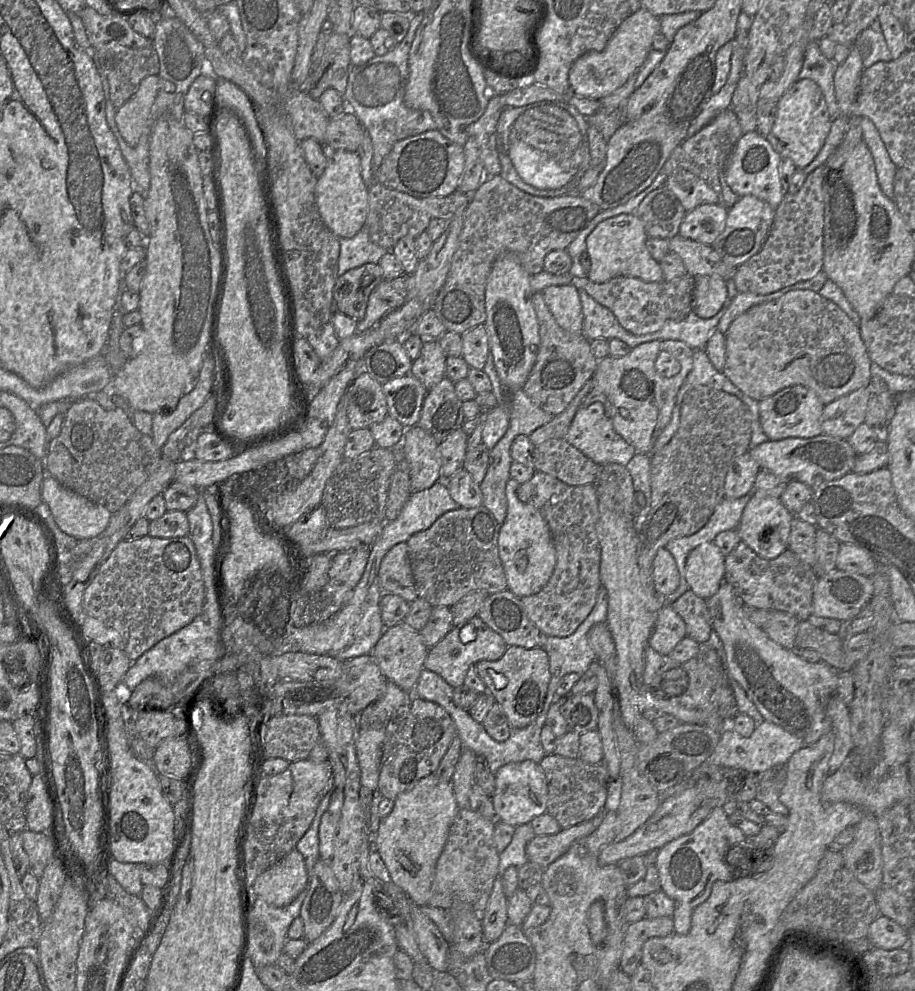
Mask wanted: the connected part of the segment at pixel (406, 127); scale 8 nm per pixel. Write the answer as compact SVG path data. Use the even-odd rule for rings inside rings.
M423 11L412 13L410 27L405 38L393 50L382 56L375 55L365 64L351 66L349 70L347 87L343 96L349 109L357 116L371 137L374 152L373 175L397 141L437 129L437 124L429 111L411 109L404 103L405 86L409 77L409 52L423 19Z

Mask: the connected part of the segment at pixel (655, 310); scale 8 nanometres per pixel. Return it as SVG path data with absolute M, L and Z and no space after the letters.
M618 276L604 283L594 283L588 277L573 277L570 284L583 289L596 302L608 308L619 324L633 335L654 333L670 320L662 282L645 282L636 277Z

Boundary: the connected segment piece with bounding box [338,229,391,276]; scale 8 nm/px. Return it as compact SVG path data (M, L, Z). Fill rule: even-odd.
M361 229L352 238L338 239L340 244L338 276L366 263L379 263L380 259L391 251L373 243L367 229Z

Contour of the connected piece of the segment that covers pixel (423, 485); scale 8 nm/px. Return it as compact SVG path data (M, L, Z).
M418 425L407 428L401 448L410 467L412 493L431 487L440 478L438 442Z

